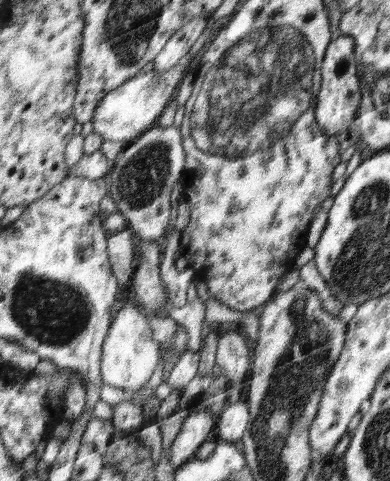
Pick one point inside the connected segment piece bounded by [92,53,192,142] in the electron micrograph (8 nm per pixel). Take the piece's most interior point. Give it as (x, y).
(132, 108)

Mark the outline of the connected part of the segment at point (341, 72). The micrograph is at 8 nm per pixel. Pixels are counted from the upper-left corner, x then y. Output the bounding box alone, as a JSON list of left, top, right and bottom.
[313,35,360,134]

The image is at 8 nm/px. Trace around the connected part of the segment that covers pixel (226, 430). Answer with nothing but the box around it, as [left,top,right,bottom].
[214,400,249,442]

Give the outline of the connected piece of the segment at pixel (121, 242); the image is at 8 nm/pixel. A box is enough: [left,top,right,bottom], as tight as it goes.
[108,228,134,290]

